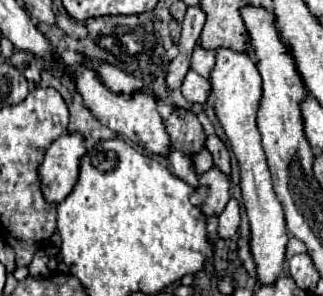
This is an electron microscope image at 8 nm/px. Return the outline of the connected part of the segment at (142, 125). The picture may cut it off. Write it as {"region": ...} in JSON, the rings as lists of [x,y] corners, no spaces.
{"region":[[[68,67],[68,73],[72,75],[74,91],[78,91],[82,95],[86,107],[104,125],[108,125],[118,135],[128,137],[132,143],[140,145],[142,149],[146,149],[146,151],[150,151],[154,155],[166,157],[170,153],[170,149],[172,149],[170,135],[166,133],[166,125],[164,125],[164,121],[162,121],[162,117],[158,113],[158,103],[156,103],[156,97],[152,93],[144,93],[144,91],[136,91],[132,95],[112,93],[106,85],[102,85],[98,75],[92,69],[88,69],[88,67],[78,67],[78,69]]]}

